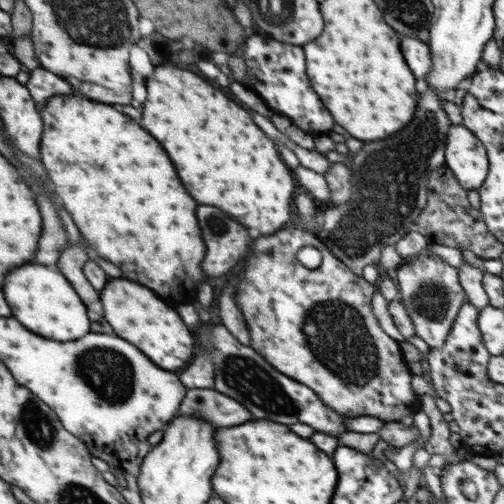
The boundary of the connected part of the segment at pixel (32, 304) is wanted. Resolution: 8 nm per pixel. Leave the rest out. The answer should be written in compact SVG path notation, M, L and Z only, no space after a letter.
M26 264L14 268L14 274L6 278L4 294L6 298L10 298L10 306L14 306L12 318L26 322L30 330L38 330L38 334L46 334L46 338L66 342L82 338L90 332L90 320L84 302L56 266Z

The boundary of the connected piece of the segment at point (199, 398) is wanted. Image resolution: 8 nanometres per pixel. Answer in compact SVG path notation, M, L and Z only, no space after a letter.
M190 390L190 398L183 400L179 408L182 414L210 418L210 422L218 422L218 426L238 426L252 420L252 414L240 402L216 390Z

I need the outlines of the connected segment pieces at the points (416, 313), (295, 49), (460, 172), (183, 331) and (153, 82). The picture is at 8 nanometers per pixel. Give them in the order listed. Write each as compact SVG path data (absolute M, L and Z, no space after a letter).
M419 255L402 262L392 273L400 292L400 301L415 326L415 334L431 349L440 349L457 318L462 304L468 300L461 287L459 270L436 255Z
M258 33L245 41L244 59L247 69L243 82L250 86L275 114L289 118L309 135L326 134L326 130L332 130L334 120L310 86L301 46L272 40L270 36Z
M452 125L447 134L445 165L466 191L479 191L489 170L486 147L464 125Z
M110 280L102 290L102 306L104 318L116 330L116 334L134 346L142 346L158 366L166 366L166 370L184 368L194 352L194 338L186 324L180 320L178 312L166 306L152 290L130 282L130 280Z
M172 64L156 66L152 78L146 82L146 90L148 98L144 102L142 126L162 142L162 148L172 158L188 194L196 202L218 206L220 210L234 214L238 222L246 222L246 226L250 226L248 229L256 235L272 236L279 232L290 220L295 188L293 174L280 160L274 142L254 124L252 116L198 74L174 68Z

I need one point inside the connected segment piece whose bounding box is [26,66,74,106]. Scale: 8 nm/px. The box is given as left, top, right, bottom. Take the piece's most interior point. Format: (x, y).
(43, 84)

